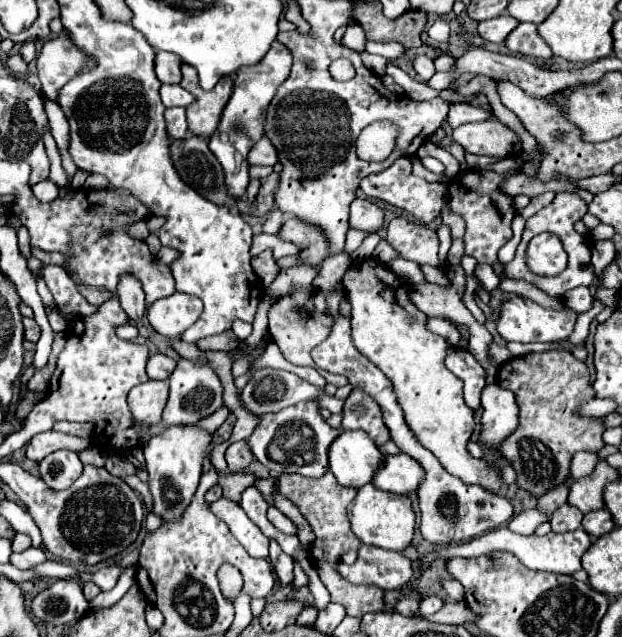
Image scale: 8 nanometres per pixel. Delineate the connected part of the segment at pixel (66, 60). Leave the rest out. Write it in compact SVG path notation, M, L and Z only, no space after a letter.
M64 32L58 38L52 38L44 44L36 58L38 76L42 82L42 92L58 102L60 88L74 78L82 68L92 66L92 60L86 58L84 52L80 52L72 42L70 36Z

